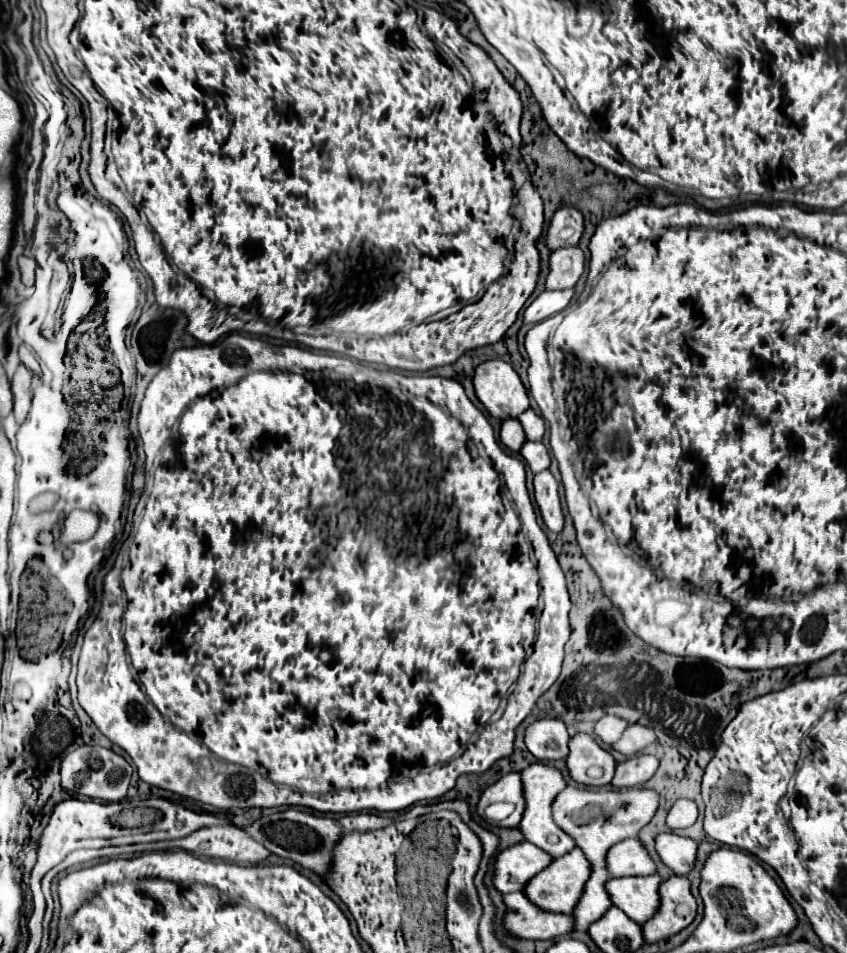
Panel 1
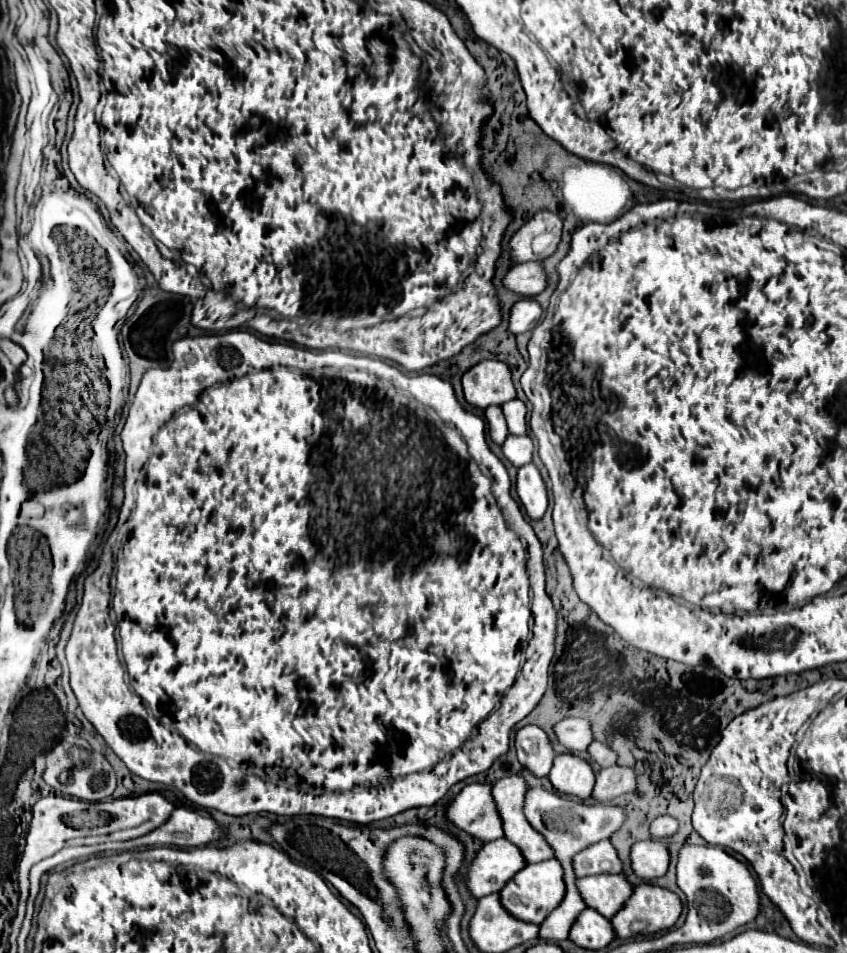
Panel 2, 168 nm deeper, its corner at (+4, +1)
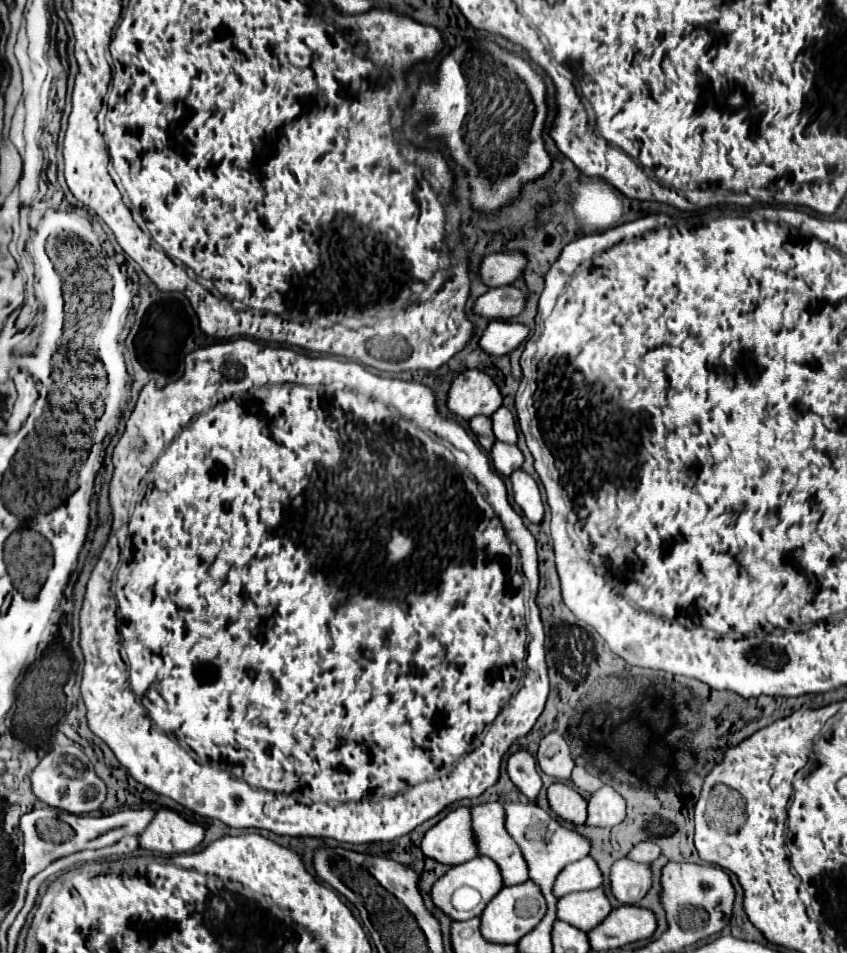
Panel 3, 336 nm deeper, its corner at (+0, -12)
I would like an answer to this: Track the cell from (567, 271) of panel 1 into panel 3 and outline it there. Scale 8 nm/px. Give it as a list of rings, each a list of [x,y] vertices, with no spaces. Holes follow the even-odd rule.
[[[496,287],[496,289],[488,289],[484,295],[480,295],[474,305],[472,311],[480,317],[486,319],[510,319],[516,317],[522,309],[524,309],[524,293],[516,287]]]

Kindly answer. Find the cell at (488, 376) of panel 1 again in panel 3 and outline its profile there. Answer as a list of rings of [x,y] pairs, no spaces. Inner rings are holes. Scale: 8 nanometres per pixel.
[[[466,369],[458,373],[448,391],[446,407],[450,413],[462,419],[472,419],[476,415],[492,415],[502,405],[502,395],[490,375],[478,369]]]

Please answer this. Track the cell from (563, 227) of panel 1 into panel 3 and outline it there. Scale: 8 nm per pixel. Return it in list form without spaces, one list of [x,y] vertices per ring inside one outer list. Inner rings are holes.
[[[490,253],[482,259],[478,277],[486,287],[502,287],[510,285],[514,279],[522,275],[526,267],[526,257],[522,253]]]

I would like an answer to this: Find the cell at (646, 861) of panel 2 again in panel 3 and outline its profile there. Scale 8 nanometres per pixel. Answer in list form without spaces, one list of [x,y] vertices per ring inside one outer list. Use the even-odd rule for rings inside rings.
[[[618,859],[610,869],[610,891],[624,905],[636,905],[650,889],[652,873],[646,863],[630,863],[630,859]]]

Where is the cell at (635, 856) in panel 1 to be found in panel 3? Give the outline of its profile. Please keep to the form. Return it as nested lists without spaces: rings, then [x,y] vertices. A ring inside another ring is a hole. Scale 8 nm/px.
[[[584,857],[580,861],[574,861],[570,865],[566,865],[554,885],[552,885],[552,893],[554,897],[562,897],[574,891],[588,891],[588,889],[596,889],[602,885],[602,875],[598,871],[598,865],[594,863],[594,859]]]

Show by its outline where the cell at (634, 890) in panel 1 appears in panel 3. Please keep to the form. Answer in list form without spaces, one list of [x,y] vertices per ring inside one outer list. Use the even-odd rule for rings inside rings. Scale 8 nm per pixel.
[[[600,887],[564,895],[556,903],[556,917],[580,931],[594,929],[610,911],[610,901]]]

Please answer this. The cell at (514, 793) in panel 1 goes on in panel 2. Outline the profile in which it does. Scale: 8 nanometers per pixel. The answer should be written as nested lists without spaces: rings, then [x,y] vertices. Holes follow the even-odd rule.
[[[468,784],[450,804],[448,820],[484,842],[504,836],[502,818],[492,796],[492,784]]]

